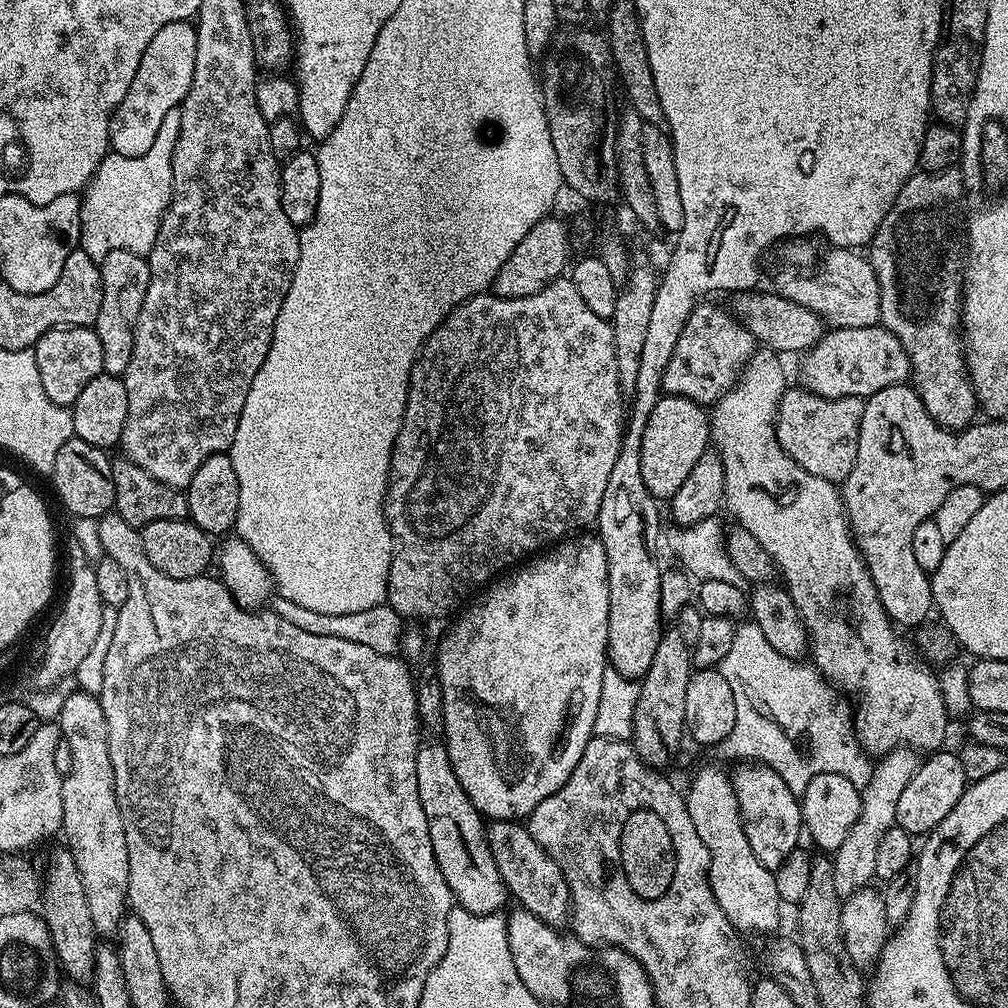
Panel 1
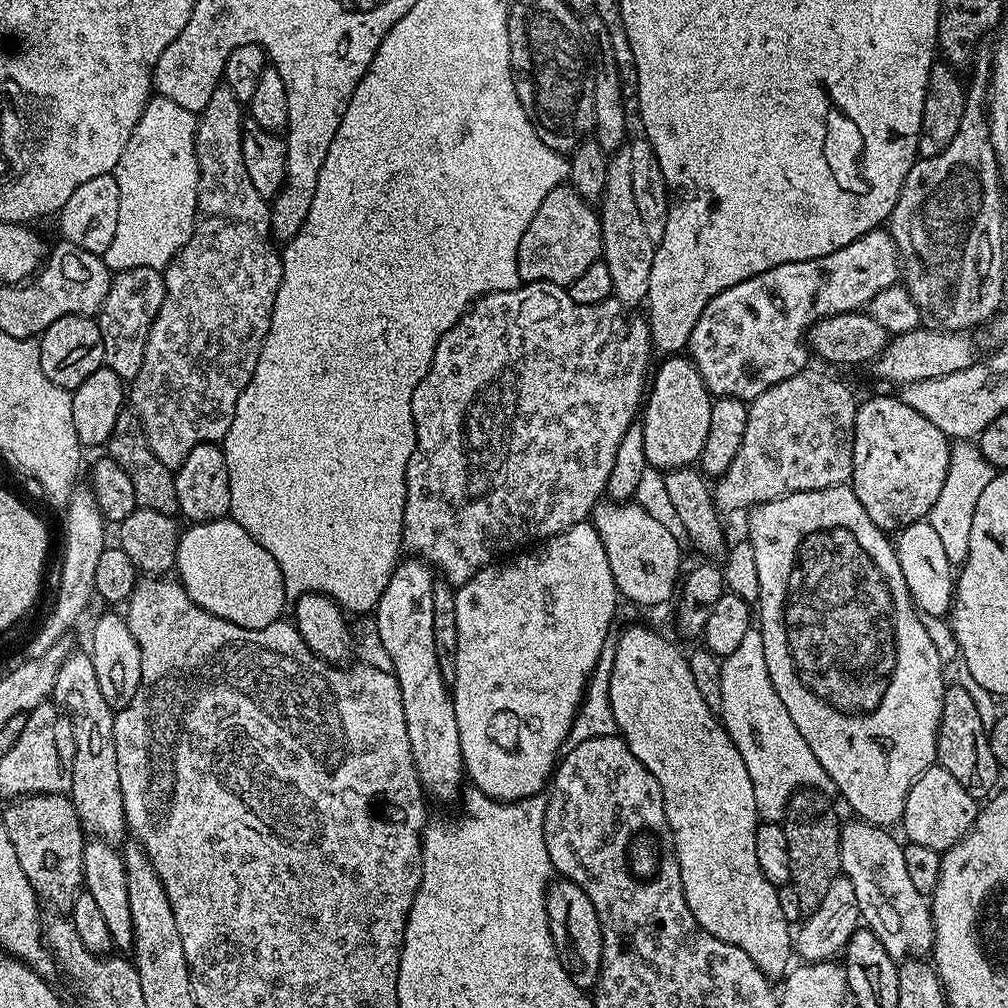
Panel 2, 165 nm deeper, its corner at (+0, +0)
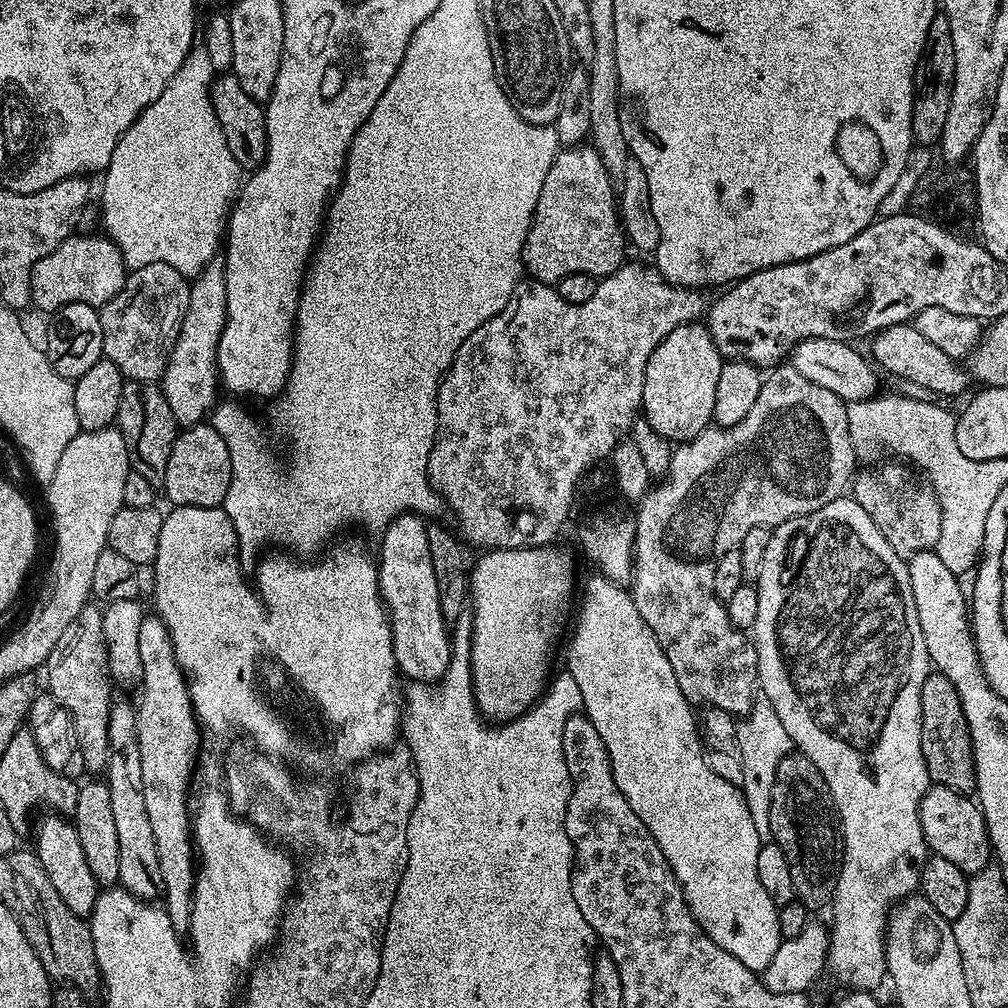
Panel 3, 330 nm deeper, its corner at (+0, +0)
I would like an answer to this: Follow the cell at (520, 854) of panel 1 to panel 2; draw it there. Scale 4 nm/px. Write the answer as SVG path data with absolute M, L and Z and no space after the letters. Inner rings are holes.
M553 879L549 883L547 897L548 925L562 966L566 974L570 974L574 986L585 990L591 989L596 979L600 977L600 963L604 949L598 910L594 910L594 902L586 898L586 890L582 890L582 886L578 886L573 880Z

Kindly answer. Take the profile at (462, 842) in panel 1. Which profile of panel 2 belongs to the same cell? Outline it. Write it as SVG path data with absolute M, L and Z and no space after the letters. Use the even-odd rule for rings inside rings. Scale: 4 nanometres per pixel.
M404 558L397 563L392 575L382 590L382 598L374 609L374 619L378 626L378 638L390 654L391 673L396 677L398 690L402 690L402 714L406 714L406 734L410 734L410 750L418 770L420 784L429 797L448 804L459 797L462 792L460 783L465 783L466 773L462 758L462 742L458 734L458 718L454 718L454 702L449 685L444 683L442 673L438 670L437 655L434 650L433 629L433 571L419 558Z

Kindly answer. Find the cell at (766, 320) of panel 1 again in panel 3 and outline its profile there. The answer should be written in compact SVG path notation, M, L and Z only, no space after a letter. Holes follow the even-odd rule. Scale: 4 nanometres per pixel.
M915 323L895 324L889 328L883 328L881 332L875 333L871 337L872 356L877 369L889 372L892 376L897 376L900 380L905 380L908 384L917 384L920 388L925 388L928 393L936 398L944 398L940 396L960 396L967 390L970 385L970 376L966 371L963 363L957 362L950 354L942 354L942 350L938 350L938 346L934 346L934 342L929 342L923 334L918 334Z

